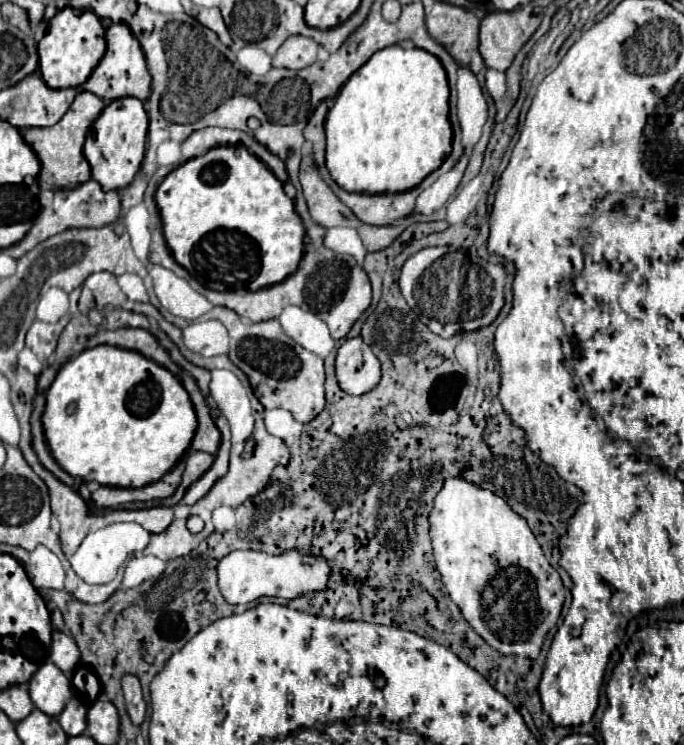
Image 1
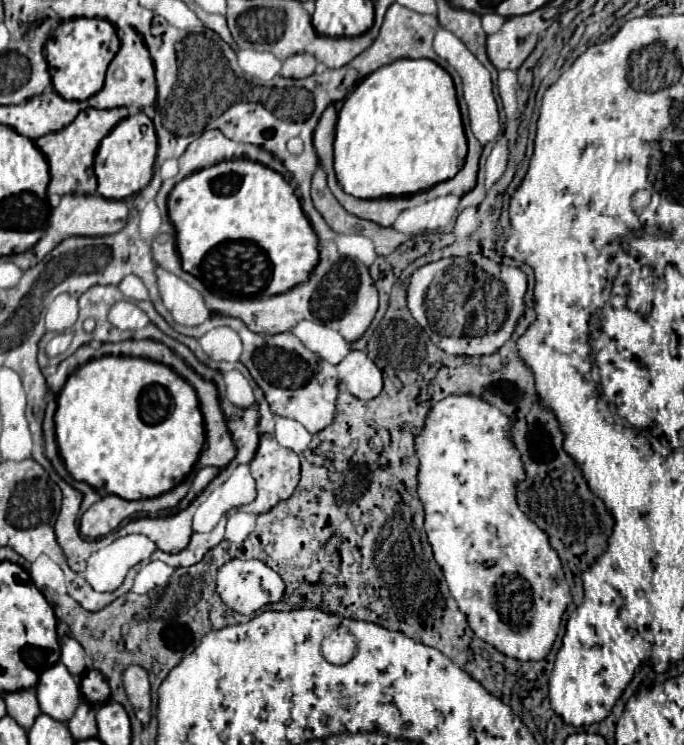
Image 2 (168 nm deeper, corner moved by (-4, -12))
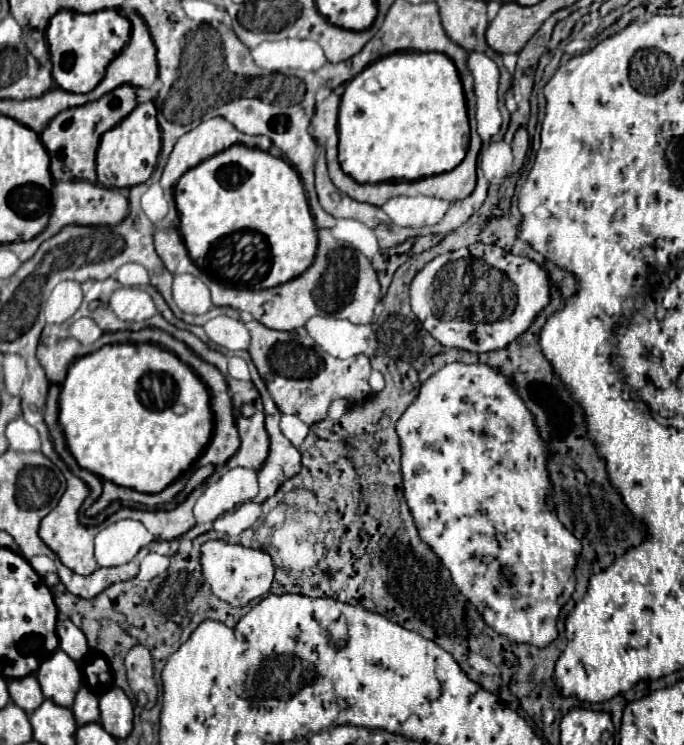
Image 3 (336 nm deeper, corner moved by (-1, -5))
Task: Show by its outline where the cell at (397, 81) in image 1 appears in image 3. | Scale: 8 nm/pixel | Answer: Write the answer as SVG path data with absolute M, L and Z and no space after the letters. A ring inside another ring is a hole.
M416 51L390 53L374 61L352 81L346 83L338 115L338 133L340 165L358 183L414 181L444 171L452 171L466 157L470 141L466 97L456 65L444 53Z

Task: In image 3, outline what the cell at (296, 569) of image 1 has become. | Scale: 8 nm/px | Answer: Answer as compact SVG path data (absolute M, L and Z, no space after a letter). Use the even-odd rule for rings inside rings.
M224 539L206 541L200 545L200 565L202 565L202 577L210 585L212 593L218 599L230 603L232 607L244 607L248 605L248 601L266 595L274 579L274 563L266 551L232 545Z

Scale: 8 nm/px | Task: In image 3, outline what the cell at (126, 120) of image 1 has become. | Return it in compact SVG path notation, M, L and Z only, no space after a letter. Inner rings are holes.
M140 103L120 125L102 135L96 171L98 181L108 187L134 187L138 183L146 183L156 167L156 159L160 153L160 127L157 121L157 108L154 103Z

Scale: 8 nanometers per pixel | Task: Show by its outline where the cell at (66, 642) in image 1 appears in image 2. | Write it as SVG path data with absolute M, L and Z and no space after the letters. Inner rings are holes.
M71 636L61 638L61 662L65 664L65 668L73 676L81 676L85 672L85 668L87 668L85 652L83 652L81 644Z

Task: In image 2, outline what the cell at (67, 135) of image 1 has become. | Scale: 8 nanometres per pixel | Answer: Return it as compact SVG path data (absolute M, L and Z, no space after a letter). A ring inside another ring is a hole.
M85 108L79 112L79 116L63 128L63 132L53 132L47 136L41 136L35 140L37 148L43 152L49 164L51 182L47 192L49 194L93 194L97 190L97 176L93 172L93 156L97 152L99 142L111 128L127 116L127 108L113 108L113 110L97 110L97 108Z

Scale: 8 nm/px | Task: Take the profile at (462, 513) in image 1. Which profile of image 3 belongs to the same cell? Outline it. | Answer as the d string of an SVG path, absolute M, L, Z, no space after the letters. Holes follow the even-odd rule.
M450 363L444 365L440 371L436 371L428 381L422 383L418 397L414 403L404 411L404 415L396 423L396 433L400 437L400 449L402 449L402 479L404 479L404 499L410 507L410 513L414 517L414 525L420 533L420 539L432 547L432 551L440 557L444 567L450 571L454 585L460 589L460 593L478 609L478 613L484 617L484 621L500 635L506 635L510 641L516 643L530 643L536 647L546 647L558 637L556 621L562 605L568 601L568 597L574 593L576 577L576 557L582 551L580 541L560 523L556 517L556 511L552 505L548 505L546 497L552 489L552 481L548 477L548 449L542 437L538 435L538 427L534 421L534 415L528 411L526 403L518 395L518 385L504 375L500 369L494 369L484 363Z

